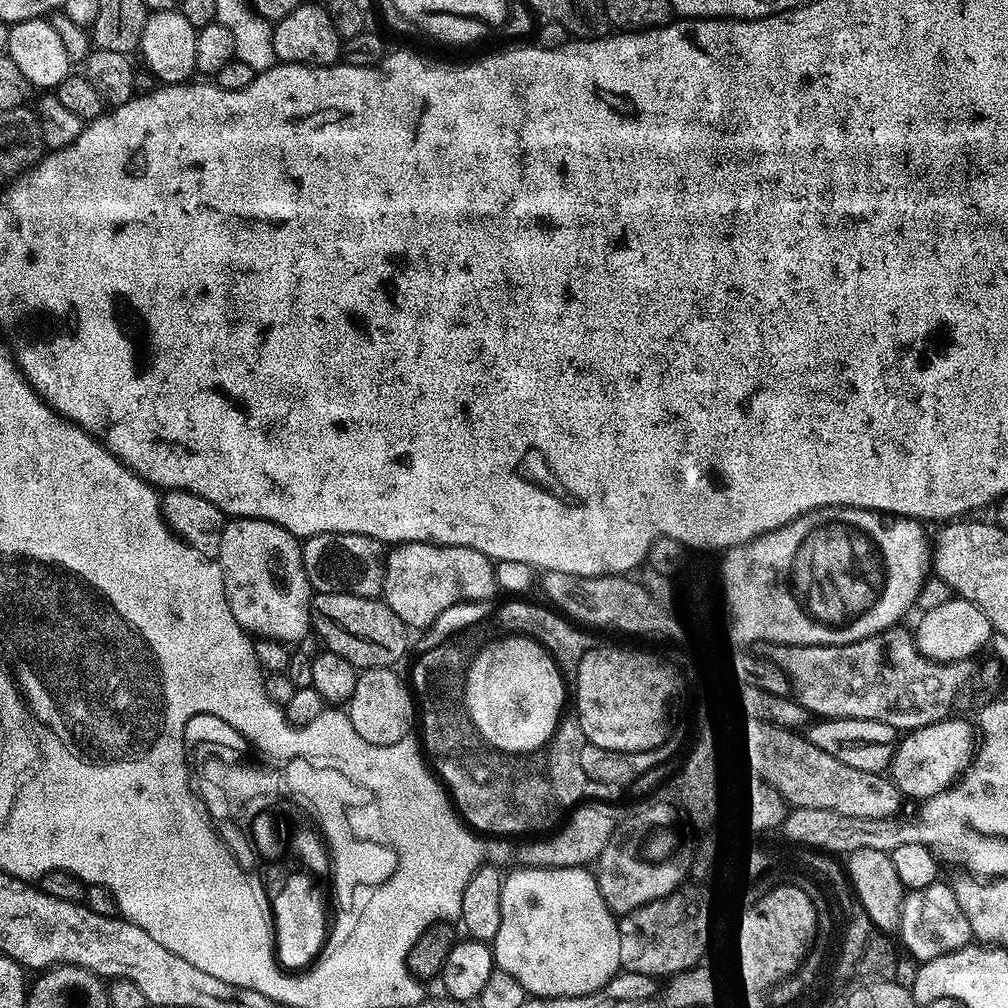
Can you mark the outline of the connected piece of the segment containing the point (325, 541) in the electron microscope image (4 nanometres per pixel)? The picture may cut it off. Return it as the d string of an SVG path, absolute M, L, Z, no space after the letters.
M319 532L302 544L304 573L313 593L379 597L384 591L385 555L385 545L380 541L353 532Z

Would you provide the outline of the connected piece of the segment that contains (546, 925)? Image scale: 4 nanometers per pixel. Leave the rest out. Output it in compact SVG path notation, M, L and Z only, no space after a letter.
M516 866L516 869L512 873L505 875L500 881L500 894L499 894L499 920L497 922L496 936L490 941L490 947L492 950L492 958L495 967L499 971L510 974L510 978L514 978L514 982L518 982L524 987L525 993L528 996L587 996L595 993L598 989L601 989L613 976L617 975L618 969L620 968L620 945L618 943L618 937L614 927L614 916L613 913L609 912L605 907L603 900L600 897L600 887L596 885L596 879L592 874L588 874L589 869L587 867L582 868L526 868L523 866Z

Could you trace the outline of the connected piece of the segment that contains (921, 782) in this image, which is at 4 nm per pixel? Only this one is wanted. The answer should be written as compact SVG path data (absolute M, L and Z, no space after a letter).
M956 719L939 720L930 726L911 729L905 735L908 737L899 741L890 779L905 797L913 796L916 802L929 800L951 788L968 771L978 748L978 736L974 728L972 733L966 721Z

